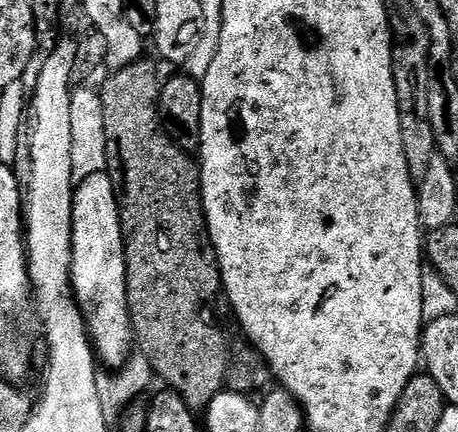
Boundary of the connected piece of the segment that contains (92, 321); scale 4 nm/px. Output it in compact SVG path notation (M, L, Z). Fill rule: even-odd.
M108 172L91 175L76 186L73 194L73 296L85 317L96 356L112 367L125 365L134 344L133 324L129 322L127 303L121 209Z

